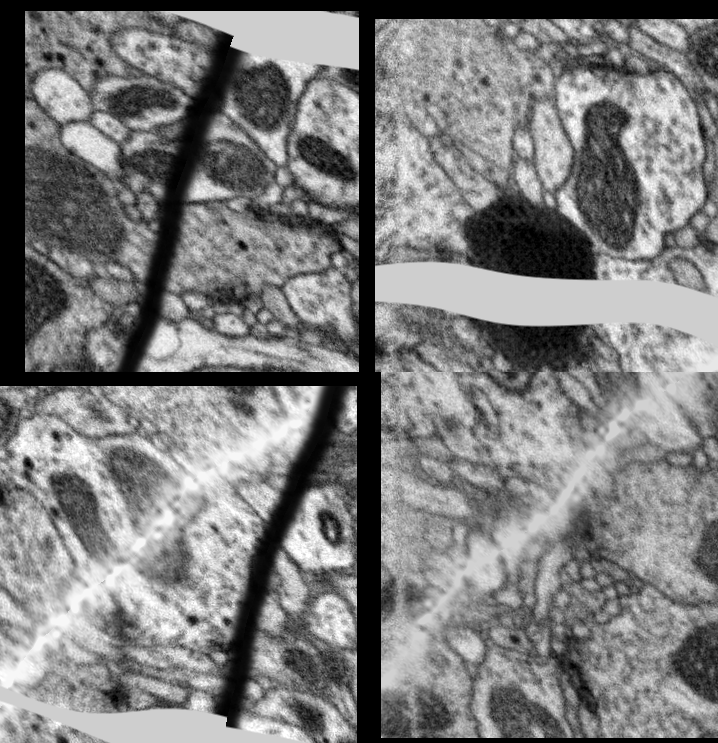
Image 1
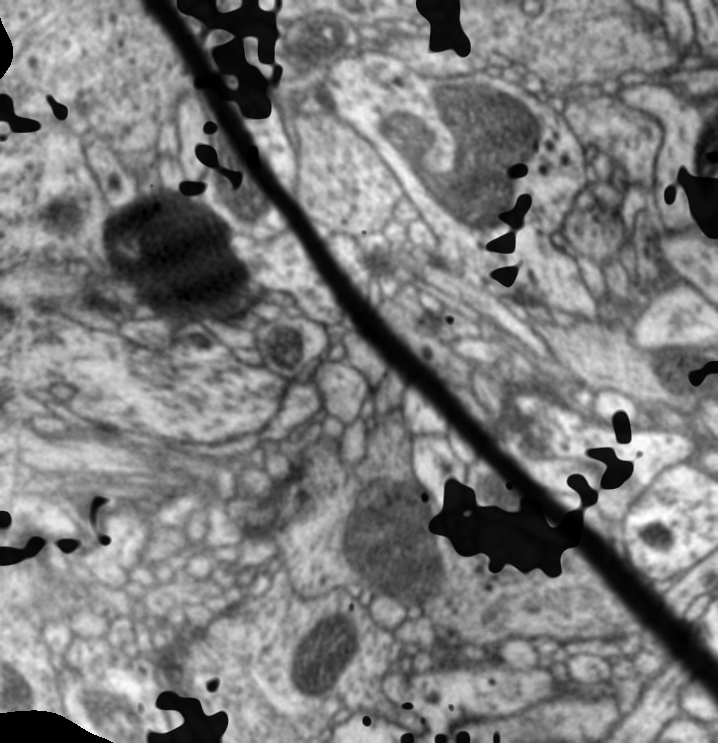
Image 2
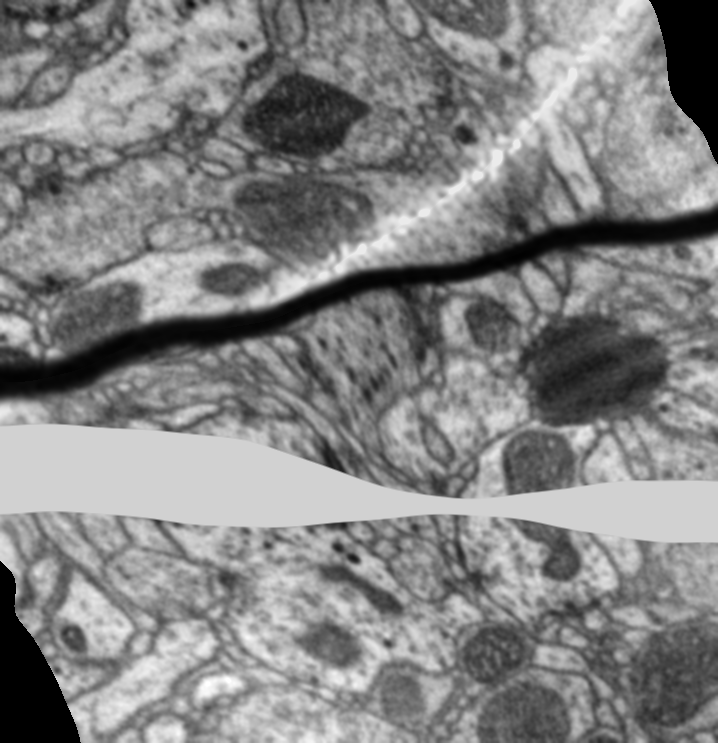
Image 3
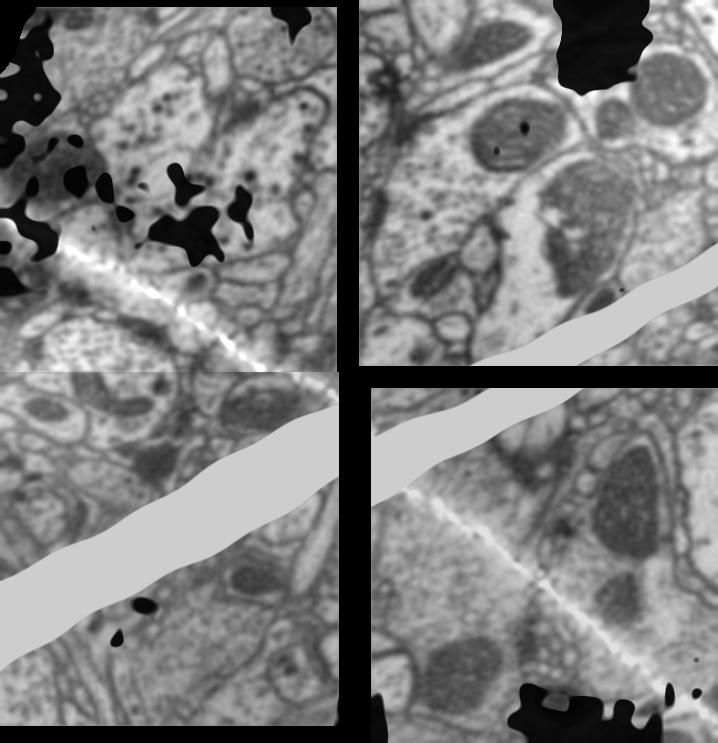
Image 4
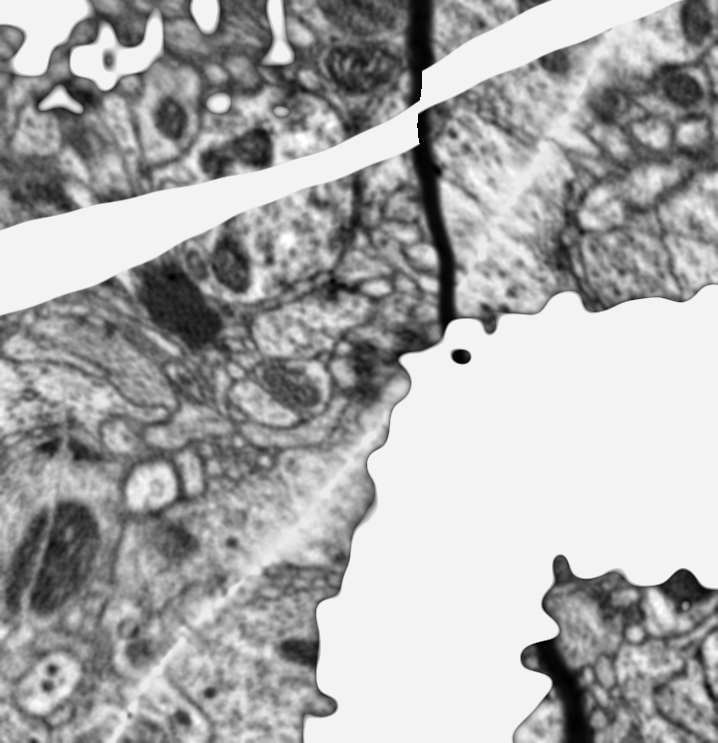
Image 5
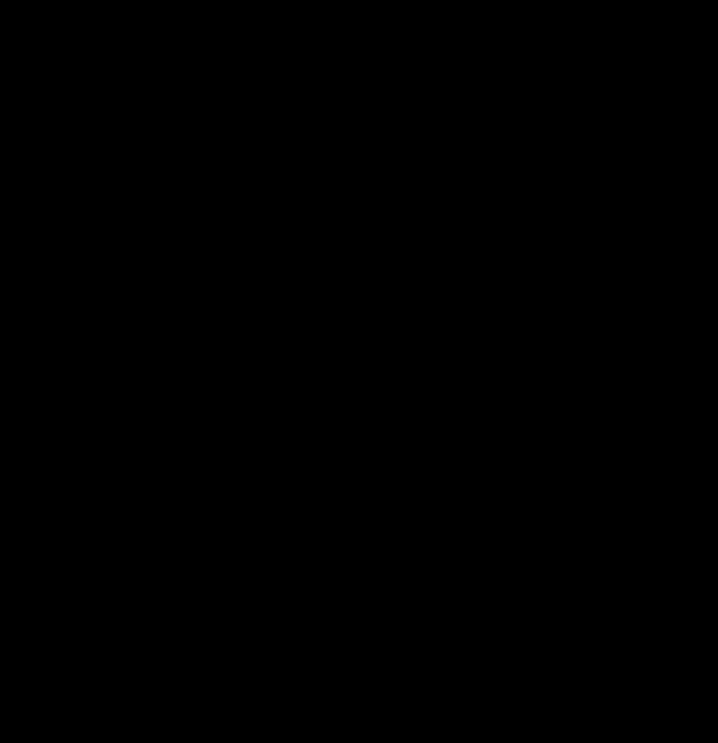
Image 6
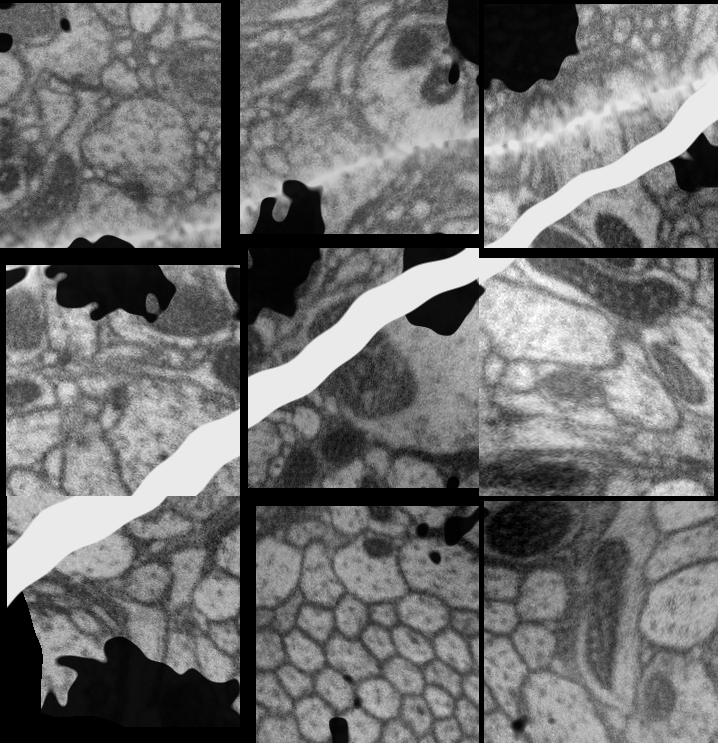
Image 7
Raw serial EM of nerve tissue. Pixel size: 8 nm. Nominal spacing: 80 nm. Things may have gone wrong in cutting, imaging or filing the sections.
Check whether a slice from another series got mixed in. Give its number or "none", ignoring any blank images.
7

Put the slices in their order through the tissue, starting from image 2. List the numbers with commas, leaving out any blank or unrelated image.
2, 1, 3, 5, 4

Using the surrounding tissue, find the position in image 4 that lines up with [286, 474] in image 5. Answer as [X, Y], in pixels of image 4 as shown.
[408, 557]

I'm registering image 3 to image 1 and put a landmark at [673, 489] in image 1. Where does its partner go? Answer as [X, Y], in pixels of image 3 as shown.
[422, 250]

